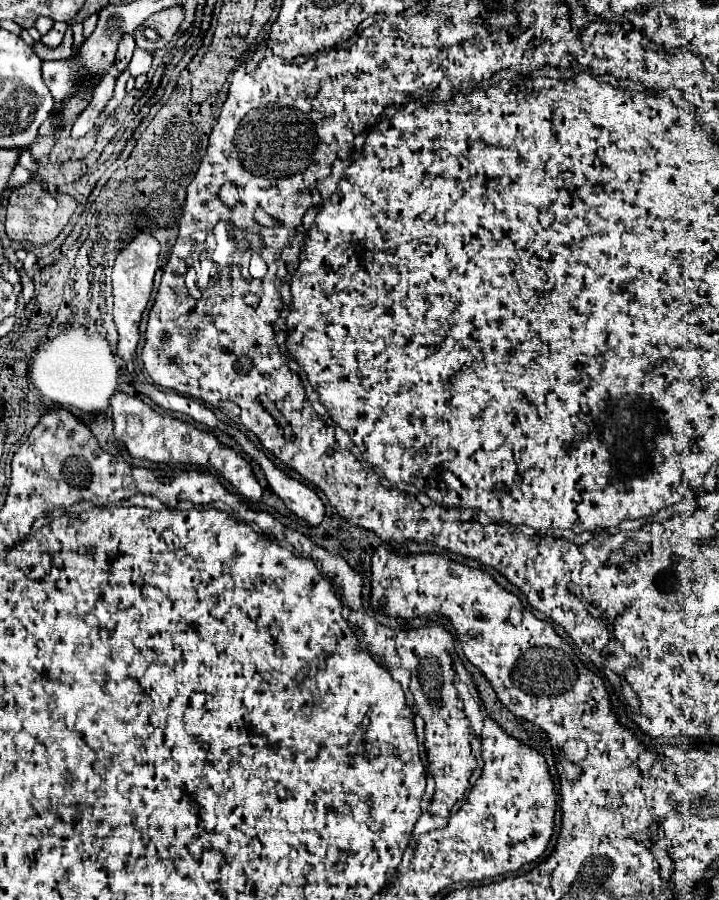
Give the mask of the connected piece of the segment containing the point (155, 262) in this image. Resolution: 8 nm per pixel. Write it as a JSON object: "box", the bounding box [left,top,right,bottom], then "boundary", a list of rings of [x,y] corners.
{"box":[109,234,159,375],"boundary":[[[139,234],[129,246],[125,246],[119,254],[117,254],[117,260],[115,260],[115,266],[111,266],[111,270],[109,272],[112,273],[113,269],[113,298],[115,298],[115,308],[113,308],[113,320],[115,320],[115,326],[117,326],[118,332],[118,344],[117,344],[117,355],[118,355],[118,347],[120,348],[119,356],[125,361],[127,369],[133,375],[135,375],[135,364],[136,364],[136,349],[138,342],[140,340],[140,331],[139,326],[141,322],[141,314],[143,314],[143,310],[147,308],[147,304],[149,304],[149,298],[151,298],[151,290],[153,290],[153,276],[155,276],[155,272],[157,272],[157,268],[159,268],[159,242],[155,240],[155,238],[151,238],[149,234]]]}

